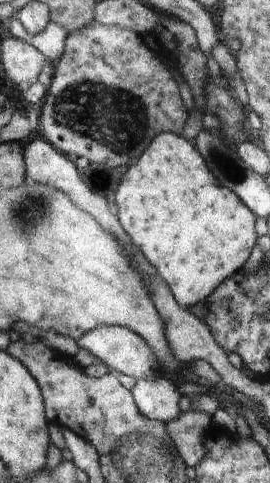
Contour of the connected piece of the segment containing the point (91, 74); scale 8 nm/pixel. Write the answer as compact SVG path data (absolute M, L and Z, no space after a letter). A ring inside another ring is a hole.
M93 20L87 26L67 35L64 51L55 65L55 76L41 103L38 129L41 136L63 156L77 154L109 168L131 166L145 152L158 134L184 134L187 110L181 102L179 88L151 48L139 40L134 30L102 25Z

